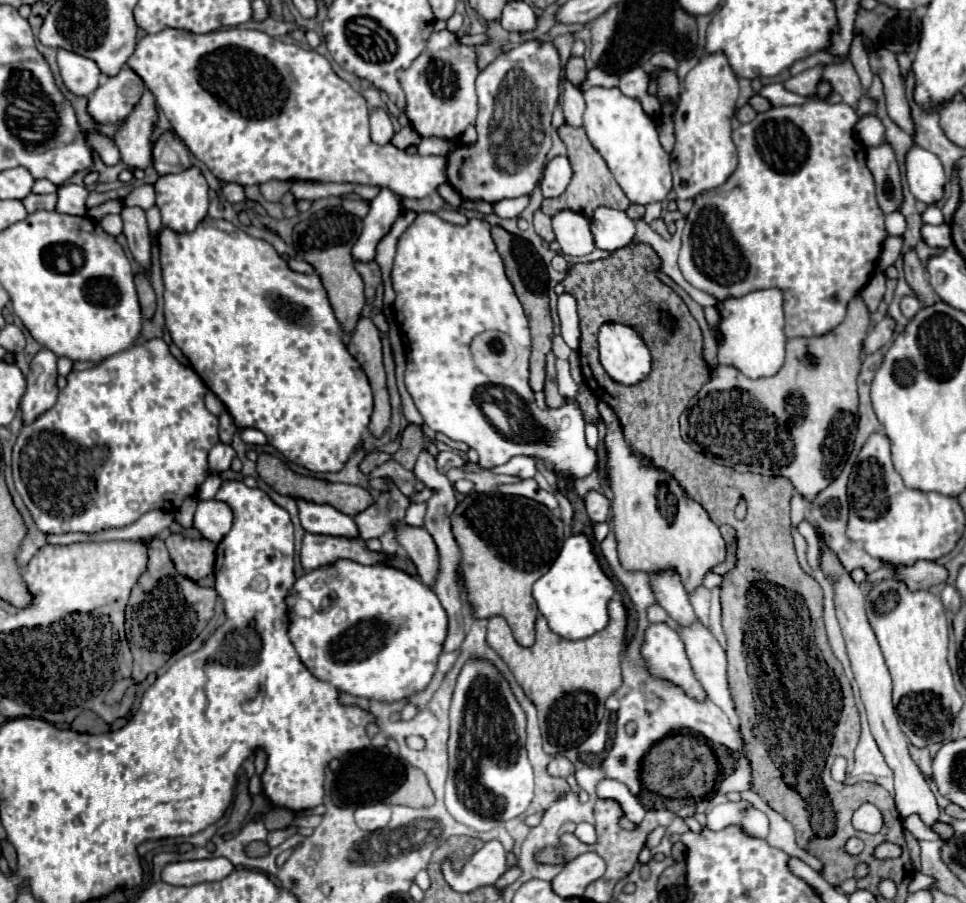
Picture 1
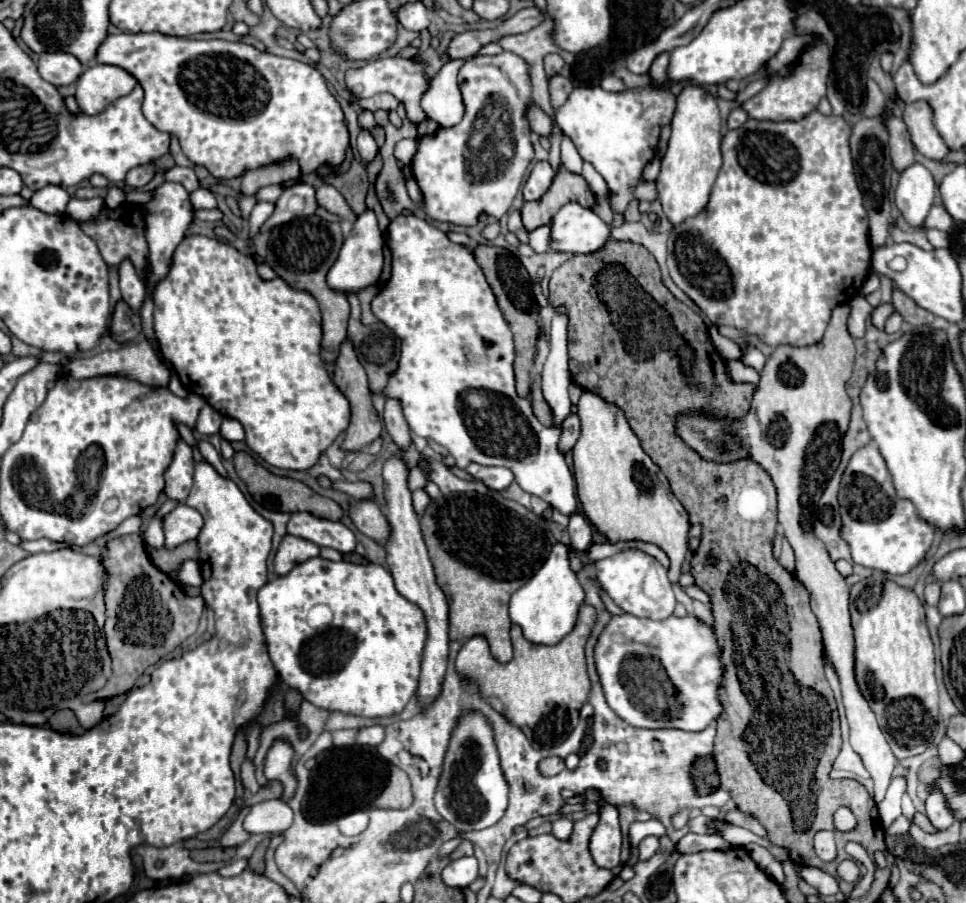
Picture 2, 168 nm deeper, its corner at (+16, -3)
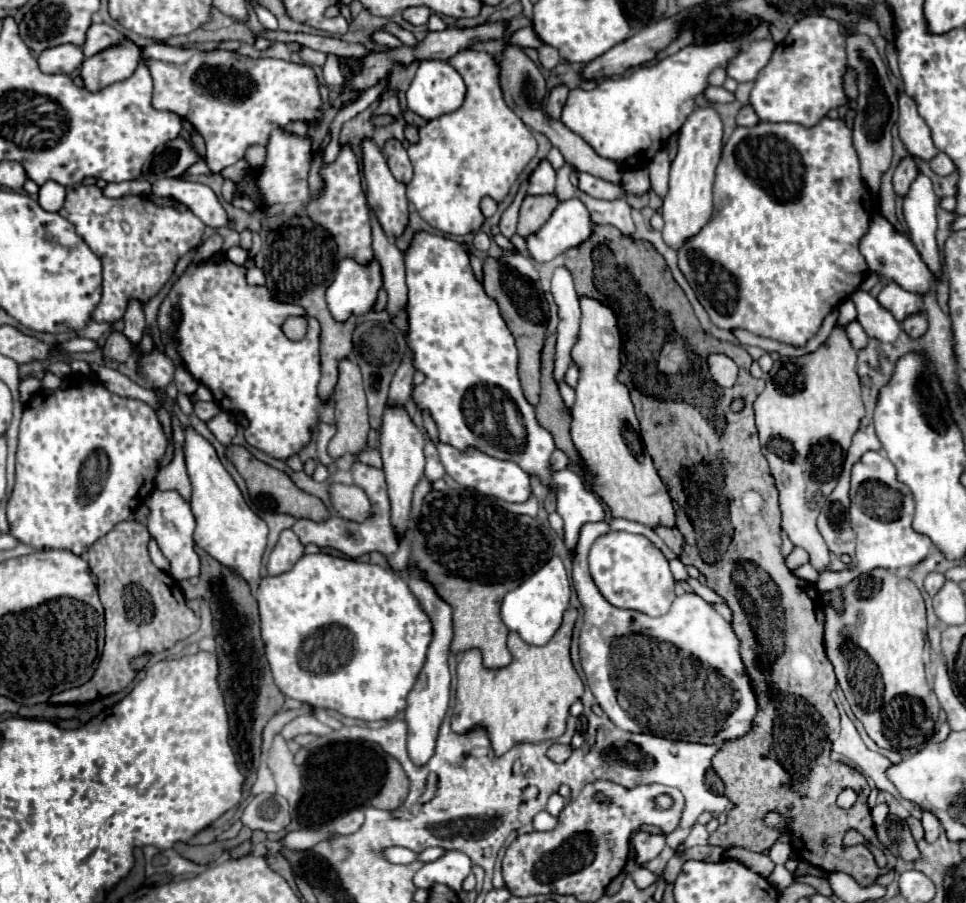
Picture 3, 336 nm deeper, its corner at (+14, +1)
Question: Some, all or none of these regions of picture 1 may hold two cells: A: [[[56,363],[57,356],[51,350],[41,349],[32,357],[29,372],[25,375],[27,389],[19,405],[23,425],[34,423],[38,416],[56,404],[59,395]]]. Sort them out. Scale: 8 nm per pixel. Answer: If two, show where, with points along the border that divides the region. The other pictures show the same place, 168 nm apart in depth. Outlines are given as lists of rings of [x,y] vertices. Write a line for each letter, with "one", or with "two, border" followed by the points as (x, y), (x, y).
A: one

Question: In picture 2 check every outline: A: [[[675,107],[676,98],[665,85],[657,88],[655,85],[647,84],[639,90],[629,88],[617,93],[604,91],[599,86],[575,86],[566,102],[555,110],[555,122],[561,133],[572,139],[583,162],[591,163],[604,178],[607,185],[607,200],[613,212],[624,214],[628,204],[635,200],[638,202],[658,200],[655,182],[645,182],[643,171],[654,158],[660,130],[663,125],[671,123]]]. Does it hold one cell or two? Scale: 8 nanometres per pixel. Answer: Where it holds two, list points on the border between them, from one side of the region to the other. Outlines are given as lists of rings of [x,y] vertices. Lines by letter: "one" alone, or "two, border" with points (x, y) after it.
A: one

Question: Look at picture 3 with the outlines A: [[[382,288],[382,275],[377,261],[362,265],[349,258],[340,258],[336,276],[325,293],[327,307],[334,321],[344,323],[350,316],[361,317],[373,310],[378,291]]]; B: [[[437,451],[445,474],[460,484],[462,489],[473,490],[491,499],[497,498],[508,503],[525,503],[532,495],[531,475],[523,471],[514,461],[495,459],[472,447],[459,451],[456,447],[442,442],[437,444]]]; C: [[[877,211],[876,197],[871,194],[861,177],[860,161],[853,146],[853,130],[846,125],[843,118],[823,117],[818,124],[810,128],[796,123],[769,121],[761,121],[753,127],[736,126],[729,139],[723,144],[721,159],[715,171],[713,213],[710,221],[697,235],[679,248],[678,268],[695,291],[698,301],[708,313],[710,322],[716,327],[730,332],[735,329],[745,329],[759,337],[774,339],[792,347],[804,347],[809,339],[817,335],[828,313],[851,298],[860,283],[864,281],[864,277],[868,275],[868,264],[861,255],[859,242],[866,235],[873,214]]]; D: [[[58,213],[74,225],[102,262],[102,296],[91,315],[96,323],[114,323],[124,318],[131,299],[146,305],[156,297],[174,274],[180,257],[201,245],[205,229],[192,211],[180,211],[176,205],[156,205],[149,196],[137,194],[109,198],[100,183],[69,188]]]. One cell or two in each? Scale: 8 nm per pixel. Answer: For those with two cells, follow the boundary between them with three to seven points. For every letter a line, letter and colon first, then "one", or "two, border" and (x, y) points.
A: one
B: one
C: one
D: one

